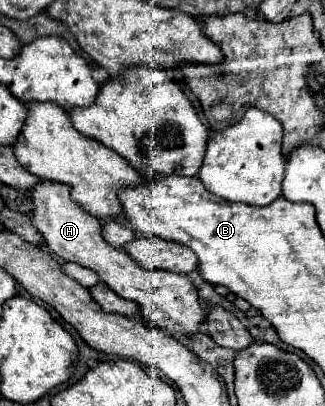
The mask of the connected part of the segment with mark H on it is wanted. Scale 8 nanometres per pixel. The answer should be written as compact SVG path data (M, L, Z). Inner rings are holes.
M41 181L33 195L31 195L33 203L35 203L35 217L33 217L33 225L43 233L49 249L59 255L63 261L73 261L73 263L79 263L87 269L93 269L99 279L103 283L107 283L119 297L125 297L129 301L135 301L139 305L139 309L143 311L145 319L157 329L165 329L169 331L171 335L195 335L195 333L201 333L201 325L205 321L205 309L201 307L199 303L199 295L197 295L197 287L193 285L193 281L187 277L187 275L175 275L171 271L147 271L147 269L141 269L127 253L123 253L123 249L115 249L113 245L109 245L103 237L101 237L101 223L97 217L93 217L91 213L87 213L85 209L81 209L79 203L75 203L71 199L71 191L67 185L63 183L53 183L53 181Z

